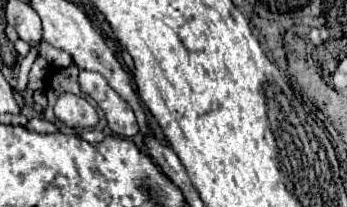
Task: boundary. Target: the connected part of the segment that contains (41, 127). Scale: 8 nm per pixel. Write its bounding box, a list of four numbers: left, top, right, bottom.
[26,117,58,133]

